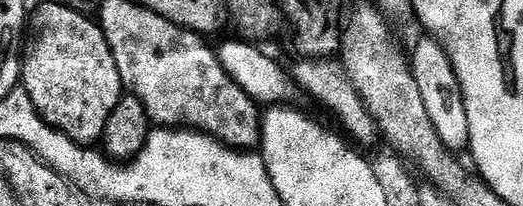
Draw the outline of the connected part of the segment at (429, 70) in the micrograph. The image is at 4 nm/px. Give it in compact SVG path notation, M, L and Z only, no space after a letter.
M425 37L425 40L411 51L411 62L415 85L419 85L419 97L423 97L423 109L427 111L427 117L430 118L439 141L450 153L459 153L457 151L461 150L464 152L469 145L465 99L461 96L461 86L447 53L436 39Z

